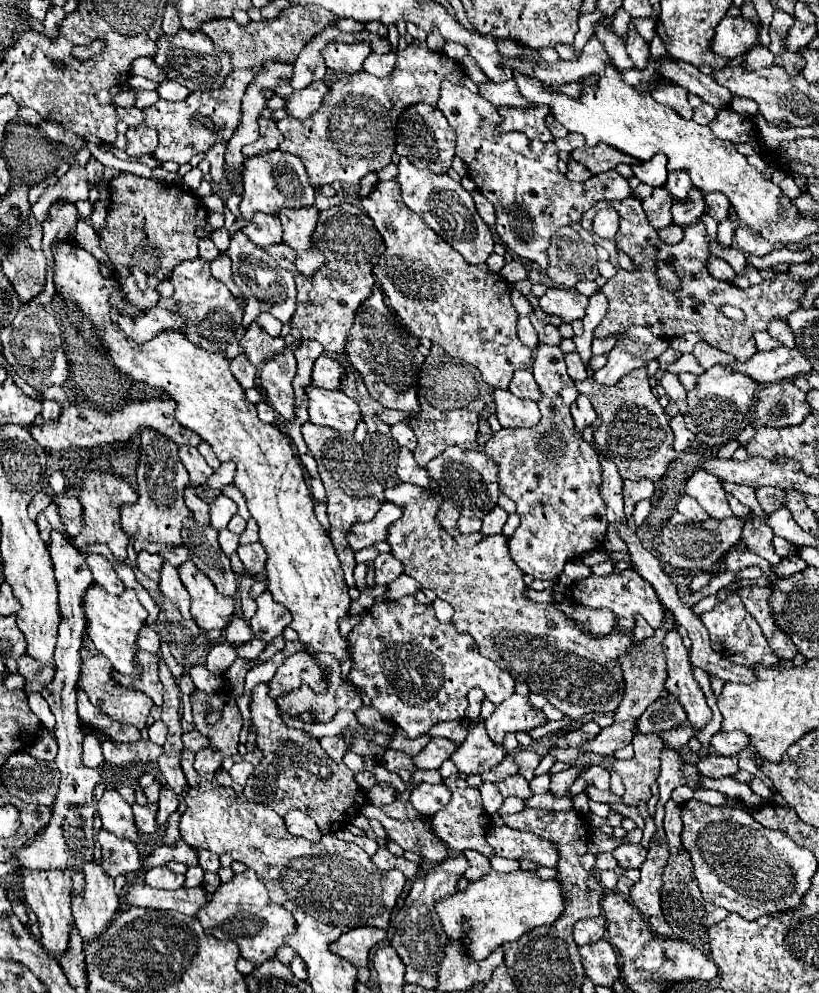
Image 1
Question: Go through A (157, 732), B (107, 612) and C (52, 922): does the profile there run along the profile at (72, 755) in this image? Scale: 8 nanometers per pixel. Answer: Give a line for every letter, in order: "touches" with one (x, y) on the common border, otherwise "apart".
A: apart
B: touches (82, 608)
C: touches (47, 869)

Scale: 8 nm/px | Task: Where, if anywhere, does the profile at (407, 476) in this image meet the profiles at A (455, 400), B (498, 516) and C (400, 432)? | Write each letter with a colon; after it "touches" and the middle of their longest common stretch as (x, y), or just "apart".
A: touches (417, 462)
B: apart
C: touches (407, 448)

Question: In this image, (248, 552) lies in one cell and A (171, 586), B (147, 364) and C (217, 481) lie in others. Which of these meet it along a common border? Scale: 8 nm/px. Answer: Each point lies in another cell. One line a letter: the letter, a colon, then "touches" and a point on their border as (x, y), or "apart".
A: apart
B: touches (265, 554)
C: apart

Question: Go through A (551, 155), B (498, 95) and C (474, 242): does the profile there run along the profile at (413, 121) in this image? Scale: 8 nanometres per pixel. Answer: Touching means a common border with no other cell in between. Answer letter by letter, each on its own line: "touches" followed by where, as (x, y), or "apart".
A: touches (451, 128)
B: apart
C: touches (422, 168)

